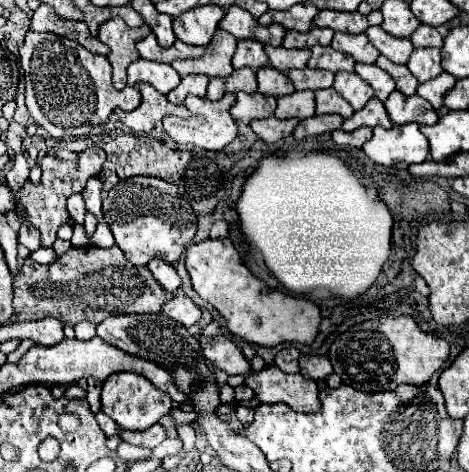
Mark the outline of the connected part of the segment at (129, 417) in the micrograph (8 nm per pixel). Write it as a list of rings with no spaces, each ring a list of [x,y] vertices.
[[[112,374],[102,384],[102,412],[108,414],[124,430],[146,430],[154,426],[172,408],[172,400],[152,382],[138,374]]]

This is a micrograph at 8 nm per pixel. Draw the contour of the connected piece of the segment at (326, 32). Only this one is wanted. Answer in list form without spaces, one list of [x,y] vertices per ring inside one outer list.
[[[316,26],[310,28],[308,32],[292,32],[292,30],[288,30],[286,36],[284,36],[282,46],[286,46],[286,48],[312,48],[316,44],[328,46],[332,36],[334,36],[334,30],[316,28]]]

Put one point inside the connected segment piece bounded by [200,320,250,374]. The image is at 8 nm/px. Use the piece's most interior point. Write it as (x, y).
(218, 348)

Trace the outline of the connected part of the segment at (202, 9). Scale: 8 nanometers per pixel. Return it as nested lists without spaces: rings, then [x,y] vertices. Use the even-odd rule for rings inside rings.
[[[216,4],[196,6],[180,14],[180,18],[174,18],[174,34],[178,40],[186,44],[206,46],[212,40],[212,34],[218,22],[222,20],[222,16],[224,16],[224,10]]]

